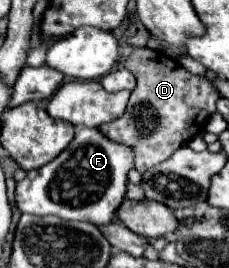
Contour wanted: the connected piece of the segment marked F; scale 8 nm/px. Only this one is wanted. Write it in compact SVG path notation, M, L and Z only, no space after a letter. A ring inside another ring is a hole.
M80 129L72 143L48 165L32 169L16 183L16 207L32 215L58 215L70 221L106 225L124 201L126 175L134 167L134 151L106 139L98 129Z

